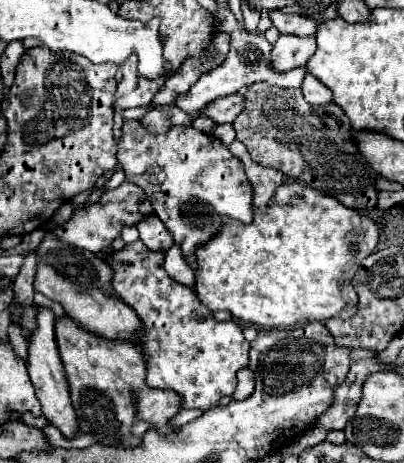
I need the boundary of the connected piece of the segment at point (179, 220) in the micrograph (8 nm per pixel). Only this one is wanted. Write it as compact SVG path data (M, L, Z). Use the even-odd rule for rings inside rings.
M124 120L116 156L126 180L146 192L154 214L172 232L190 266L194 264L194 248L206 244L222 228L222 216L240 222L252 220L252 190L242 164L206 132L192 126L172 126L166 134L150 134L140 120Z

